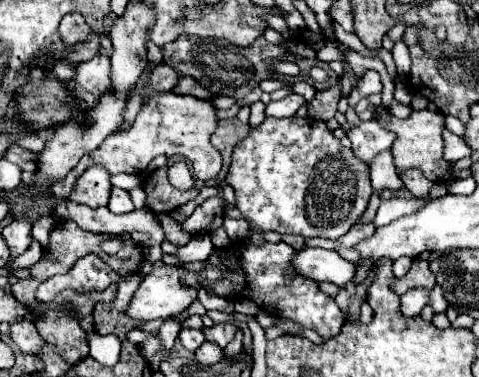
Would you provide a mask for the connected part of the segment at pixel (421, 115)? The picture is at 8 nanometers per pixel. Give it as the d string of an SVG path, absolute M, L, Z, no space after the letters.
M413 110L409 114L409 118L401 120L401 118L385 112L385 114L379 114L375 120L383 128L397 134L397 140L391 146L391 154L395 158L395 166L397 166L399 172L409 170L409 168L417 168L433 182L443 182L443 180L449 180L449 178L457 178L457 172L453 172L453 174L447 172L449 162L443 160L443 138L441 138L441 130L445 128L443 114L429 112L429 110Z

